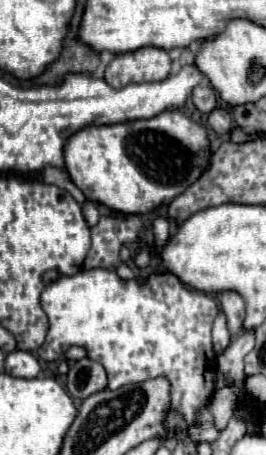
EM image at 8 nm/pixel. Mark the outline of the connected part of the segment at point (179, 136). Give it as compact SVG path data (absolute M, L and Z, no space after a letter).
M177 109L143 121L89 125L65 145L65 169L71 181L93 203L121 213L151 213L159 205L169 205L201 177L209 159L207 127Z

